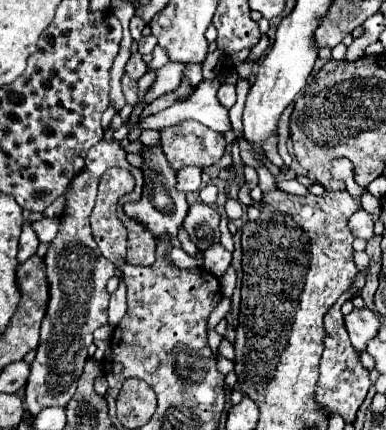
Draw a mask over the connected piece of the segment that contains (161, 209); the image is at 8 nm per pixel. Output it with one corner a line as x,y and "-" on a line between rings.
161,146
157,148
145,148
143,152
145,158
145,166
143,166
143,174
145,174
145,186
143,186
143,198
139,202
129,202
125,204
125,214
131,218
137,218
143,226
147,226
157,238
163,234
169,234
173,238
173,247
181,247
177,239
177,228
183,224
189,204
185,200
185,194
175,190
175,170
169,168
169,162
161,150

